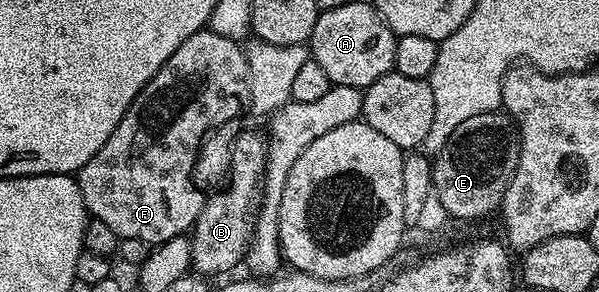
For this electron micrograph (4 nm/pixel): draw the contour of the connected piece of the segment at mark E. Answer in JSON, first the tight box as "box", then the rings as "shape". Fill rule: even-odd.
{"box":[432,112,518,219],"shape":[[[505,112],[472,116],[472,120],[464,120],[464,124],[460,124],[460,128],[456,128],[452,136],[448,136],[448,144],[444,144],[444,148],[440,148],[440,152],[432,158],[432,193],[439,197],[440,204],[451,219],[486,218],[493,210],[495,213],[501,207],[502,197],[518,163],[518,140],[516,127],[510,115]]]}

